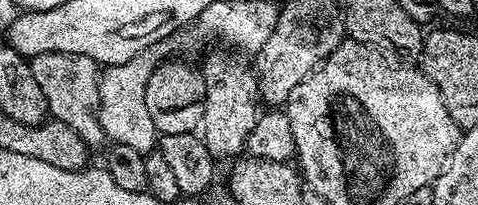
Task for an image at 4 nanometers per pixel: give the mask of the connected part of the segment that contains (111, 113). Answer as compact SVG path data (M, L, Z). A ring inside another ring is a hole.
M149 52L139 54L126 63L108 67L102 73L99 88L101 107L97 113L110 143L127 144L127 148L135 148L135 152L144 155L154 153L159 142L159 133L147 112L145 101L147 80L155 67L155 59L151 55Z

